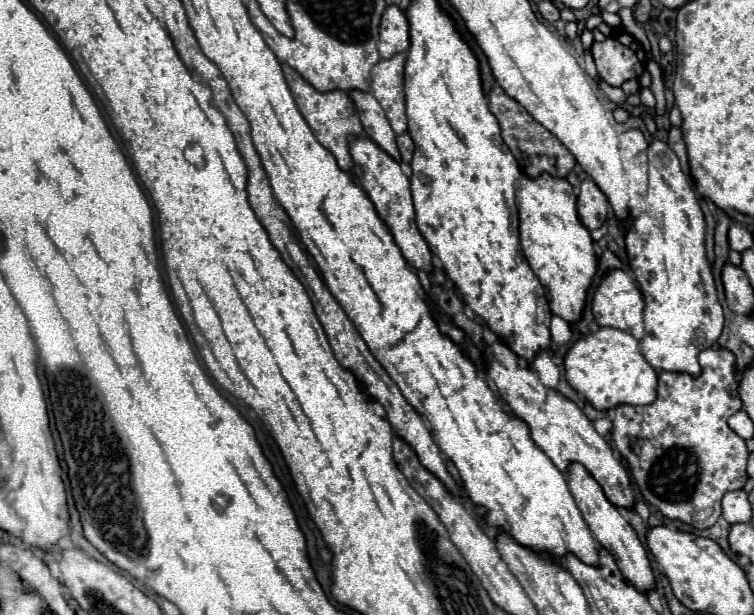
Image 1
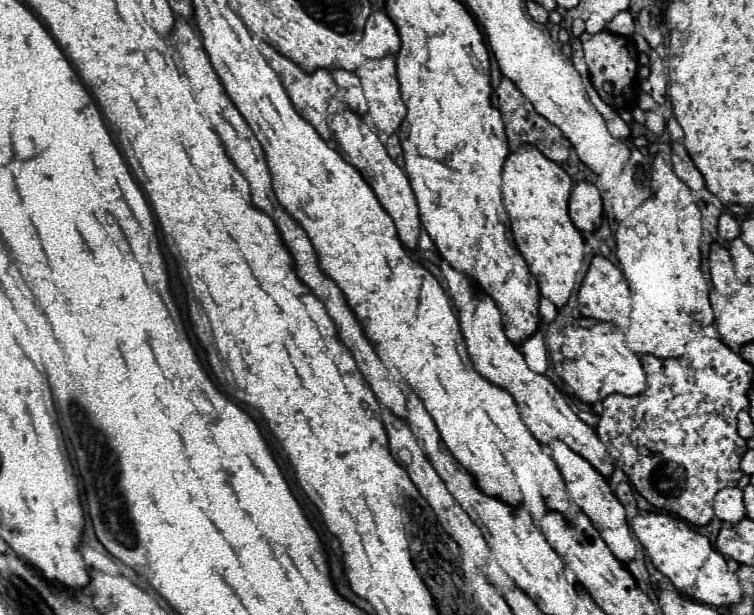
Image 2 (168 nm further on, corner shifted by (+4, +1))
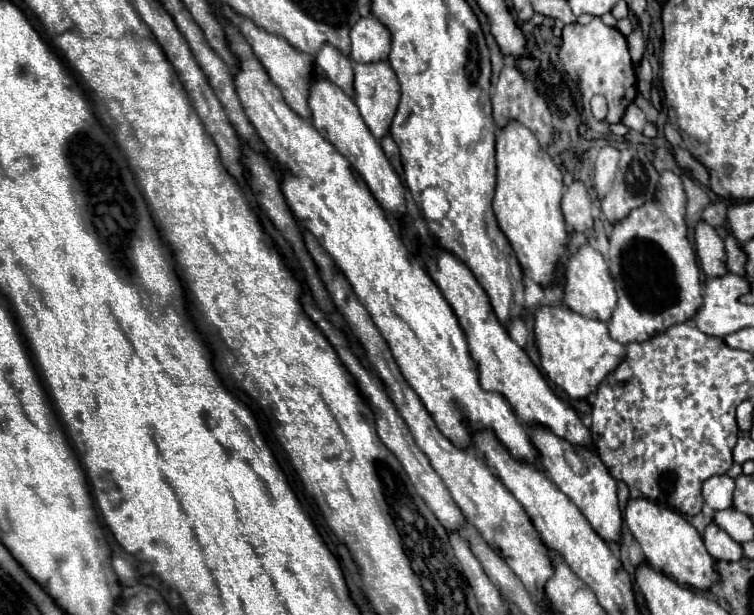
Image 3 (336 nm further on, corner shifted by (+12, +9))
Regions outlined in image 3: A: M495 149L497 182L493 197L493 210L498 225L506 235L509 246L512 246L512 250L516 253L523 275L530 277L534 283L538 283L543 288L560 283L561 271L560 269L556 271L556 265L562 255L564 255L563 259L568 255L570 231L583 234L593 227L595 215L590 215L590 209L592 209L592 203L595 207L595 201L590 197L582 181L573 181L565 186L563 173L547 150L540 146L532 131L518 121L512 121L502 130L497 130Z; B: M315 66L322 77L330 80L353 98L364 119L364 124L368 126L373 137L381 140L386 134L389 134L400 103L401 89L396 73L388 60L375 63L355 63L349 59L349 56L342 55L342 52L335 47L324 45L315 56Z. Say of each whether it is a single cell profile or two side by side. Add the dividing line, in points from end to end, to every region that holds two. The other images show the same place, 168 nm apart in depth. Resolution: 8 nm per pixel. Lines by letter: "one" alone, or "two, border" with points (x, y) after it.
A: two, border (565, 186), (560, 198), (560, 207), (564, 221), (570, 230)
B: two, border (353, 62), (351, 64), (353, 70), (352, 96)

